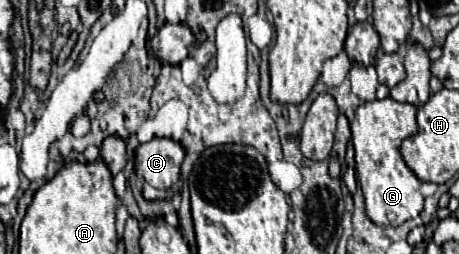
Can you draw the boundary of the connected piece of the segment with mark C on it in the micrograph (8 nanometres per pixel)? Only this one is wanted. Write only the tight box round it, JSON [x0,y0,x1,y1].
[135,138,185,200]

